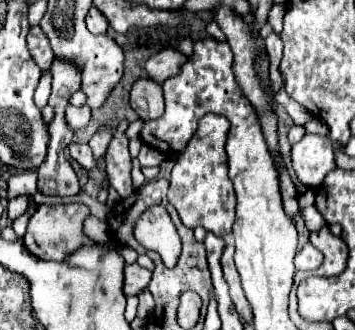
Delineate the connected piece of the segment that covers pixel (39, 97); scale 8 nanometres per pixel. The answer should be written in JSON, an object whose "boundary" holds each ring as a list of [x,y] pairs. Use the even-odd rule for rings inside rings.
{"boundary":[[[49,71],[43,73],[40,77],[38,86],[34,93],[34,101],[39,105],[39,107],[48,104],[48,99],[51,94],[51,81],[52,76]]]}

